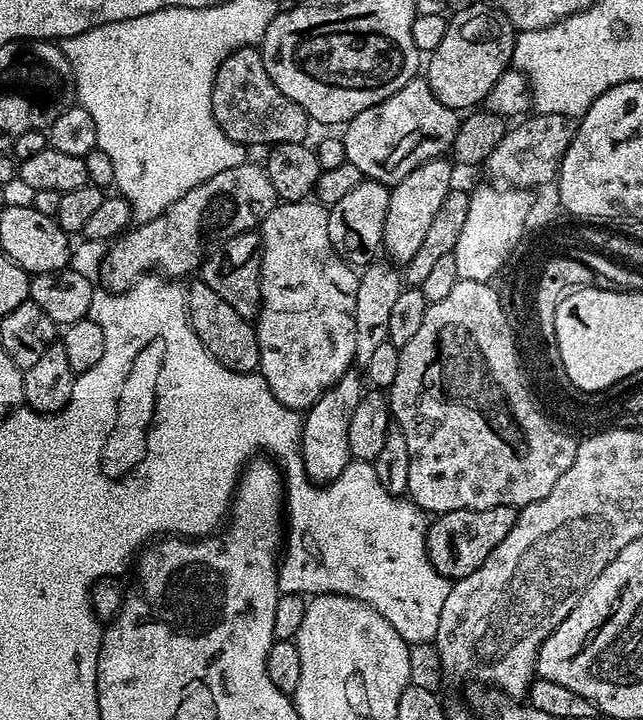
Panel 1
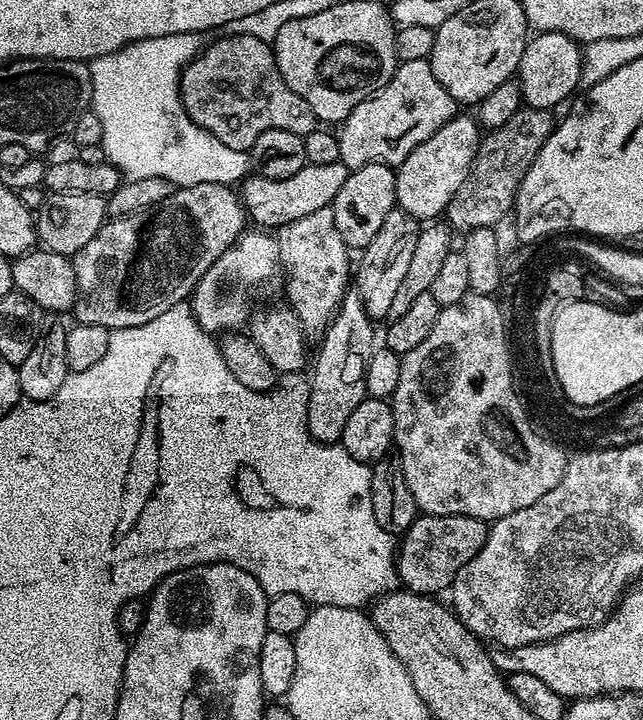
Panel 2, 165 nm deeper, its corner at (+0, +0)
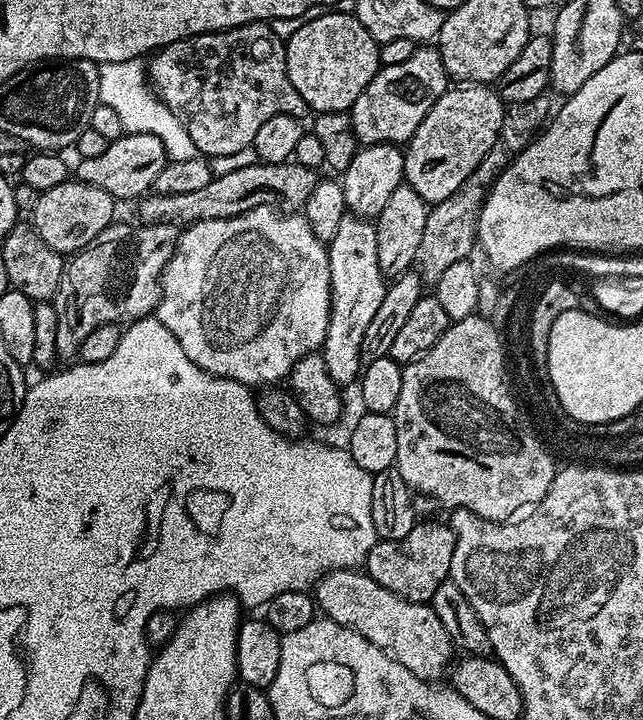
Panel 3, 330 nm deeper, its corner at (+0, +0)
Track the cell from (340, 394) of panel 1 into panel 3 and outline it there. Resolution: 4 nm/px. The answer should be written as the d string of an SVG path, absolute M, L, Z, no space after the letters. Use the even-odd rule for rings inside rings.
M346 214L334 238L327 241L328 261L330 262L330 286L332 305L330 306L330 326L326 328L326 338L322 355L330 378L341 386L355 385L362 371L362 338L382 298L388 284L378 264L378 234L371 219Z

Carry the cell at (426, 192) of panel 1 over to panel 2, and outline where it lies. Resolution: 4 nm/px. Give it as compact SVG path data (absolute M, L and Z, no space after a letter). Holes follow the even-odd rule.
M458 114L450 118L442 130L434 130L434 134L430 134L422 146L414 146L414 150L410 150L410 154L395 169L396 207L421 222L443 217L448 211L450 198L458 194L458 186L462 186L470 174L481 139L482 129L472 114Z

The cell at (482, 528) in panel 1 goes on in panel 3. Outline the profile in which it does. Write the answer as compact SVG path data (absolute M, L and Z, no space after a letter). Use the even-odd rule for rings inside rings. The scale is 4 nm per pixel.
M417 522L414 530L401 540L380 540L368 552L366 574L378 586L395 592L396 595L419 604L431 601L434 590L452 570L452 559L456 549L455 531L447 523L424 524Z

